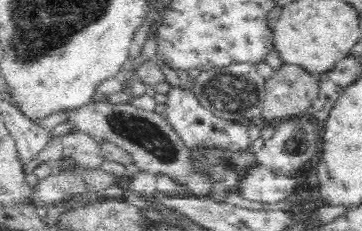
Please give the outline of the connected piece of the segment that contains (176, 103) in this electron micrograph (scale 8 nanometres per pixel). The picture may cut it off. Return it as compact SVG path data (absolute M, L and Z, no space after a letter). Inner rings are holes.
M171 87L167 95L166 112L163 116L169 121L179 140L183 141L183 145L187 147L187 153L189 153L189 159L191 159L195 173L199 173L201 177L205 177L213 183L212 162L210 162L208 154L215 149L231 153L244 151L250 144L247 125L215 118L209 110L199 104L193 92L183 88Z

